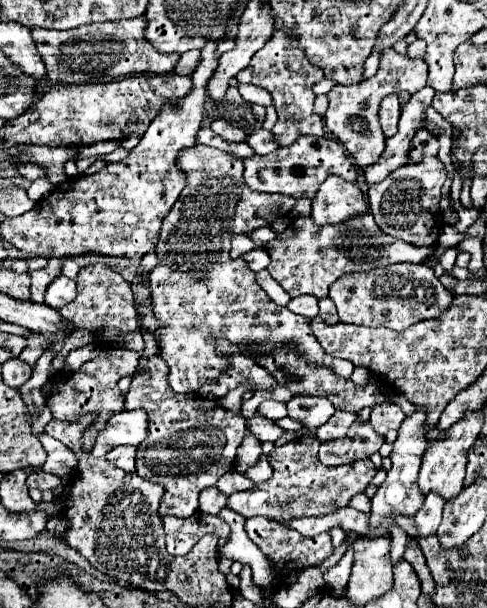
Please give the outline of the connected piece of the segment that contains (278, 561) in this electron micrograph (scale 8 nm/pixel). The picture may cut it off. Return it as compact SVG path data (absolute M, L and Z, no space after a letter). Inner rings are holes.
M259 516L247 518L245 520L245 530L247 530L247 536L267 554L275 574L287 572L291 568L319 566L323 560L327 560L333 554L329 532L323 532L323 534L313 536L313 538L305 538L299 532L295 532L295 530L291 530L291 528L279 524L279 522L271 522L269 518L259 518Z

